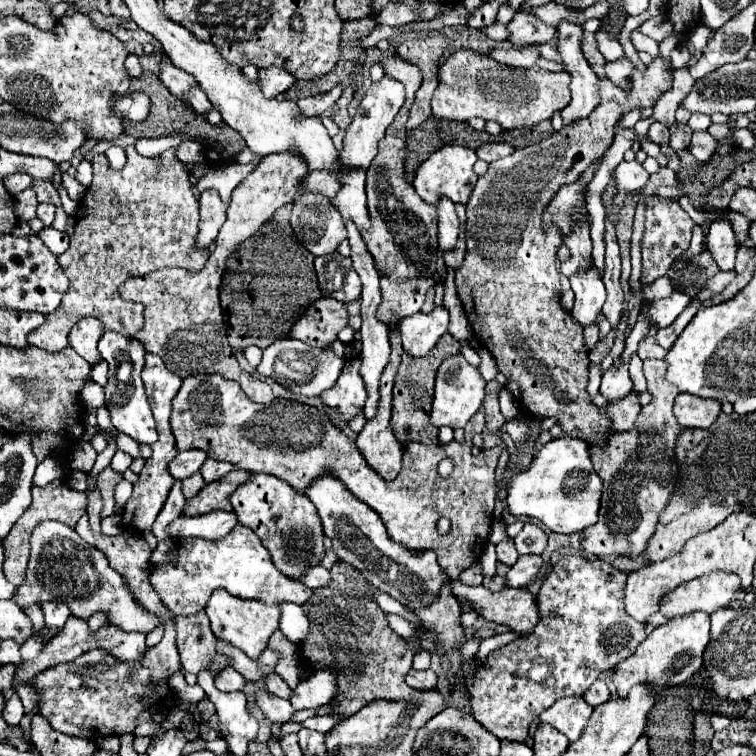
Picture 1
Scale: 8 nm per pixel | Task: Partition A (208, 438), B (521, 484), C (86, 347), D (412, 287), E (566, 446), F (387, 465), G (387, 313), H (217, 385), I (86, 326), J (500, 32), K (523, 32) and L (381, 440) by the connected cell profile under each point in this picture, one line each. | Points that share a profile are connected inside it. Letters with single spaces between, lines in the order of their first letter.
A H
B E
C I
D G
F L
J
K

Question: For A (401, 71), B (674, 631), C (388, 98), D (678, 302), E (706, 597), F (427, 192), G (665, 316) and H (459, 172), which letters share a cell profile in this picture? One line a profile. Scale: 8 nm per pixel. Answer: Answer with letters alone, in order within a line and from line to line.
A
B
C
D G
E
F H

